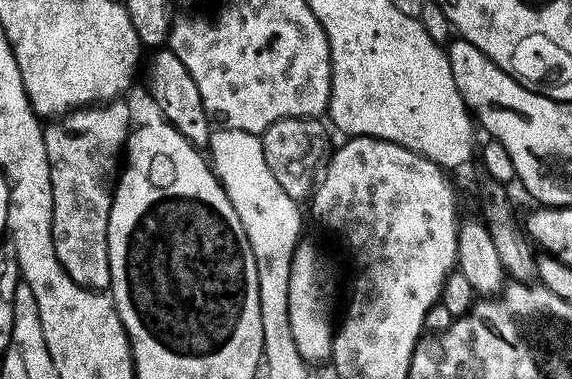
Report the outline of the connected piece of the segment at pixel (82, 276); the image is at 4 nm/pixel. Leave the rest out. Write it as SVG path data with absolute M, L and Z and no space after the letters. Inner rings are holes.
M117 98L111 102L101 102L95 106L77 108L71 112L63 113L59 118L51 121L52 125L44 128L44 141L46 142L46 158L50 162L50 186L52 187L52 237L54 238L54 254L58 254L58 262L84 288L104 290L112 283L110 278L110 254L108 253L108 223L110 222L110 210L112 209L112 194L116 191L118 183L118 169L122 164L122 153L125 151L130 135L128 123L132 120L132 112L123 104L123 99Z

